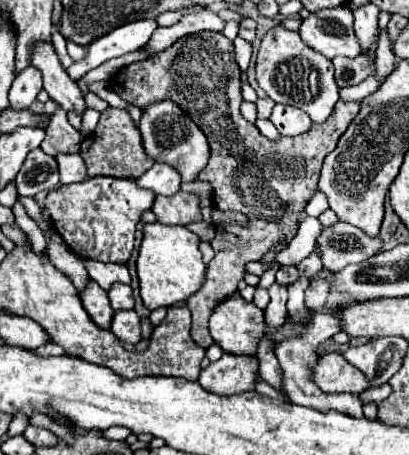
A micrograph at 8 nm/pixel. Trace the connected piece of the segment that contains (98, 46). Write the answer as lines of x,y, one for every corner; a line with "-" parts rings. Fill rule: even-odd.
136,20
136,22
124,24
108,34
104,34
102,38
94,40
92,44
86,46
88,56
84,60
74,62
68,68
70,78
80,80
88,70
100,66
102,62
142,48
150,40
150,36
156,28
158,28
156,20

